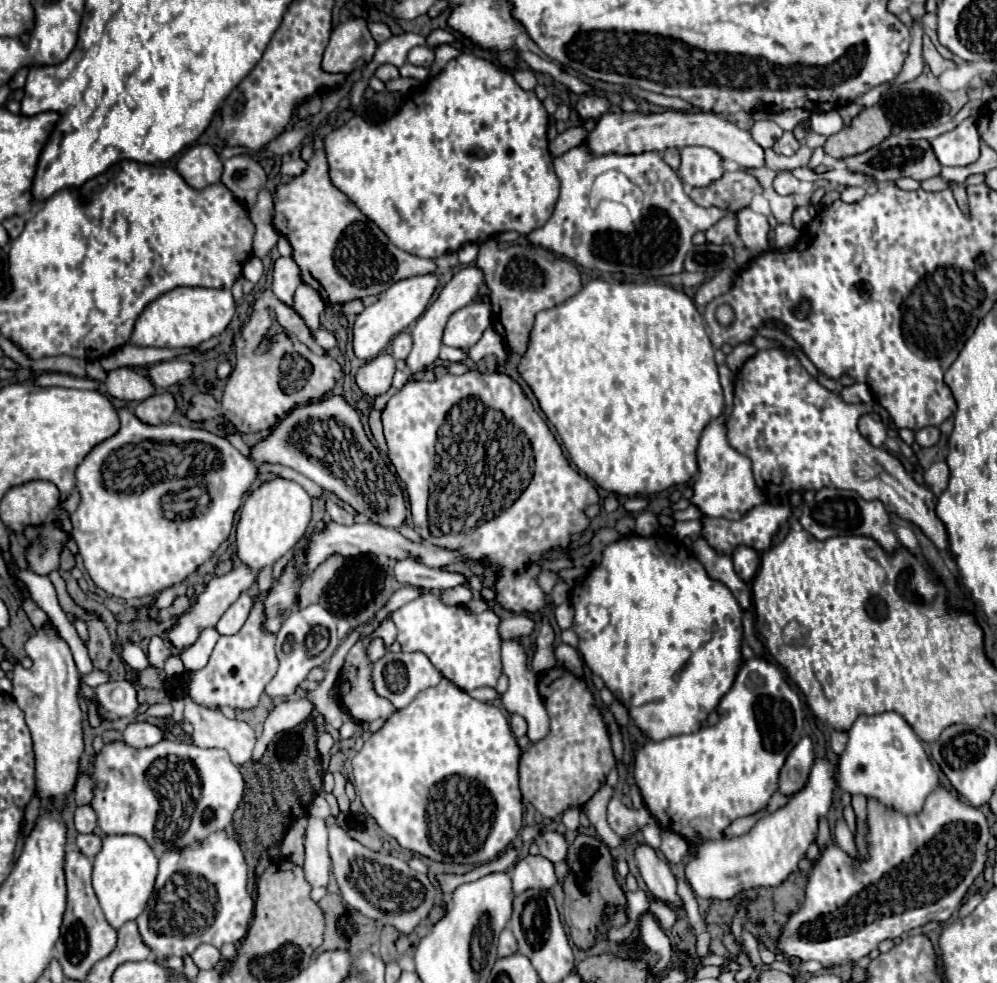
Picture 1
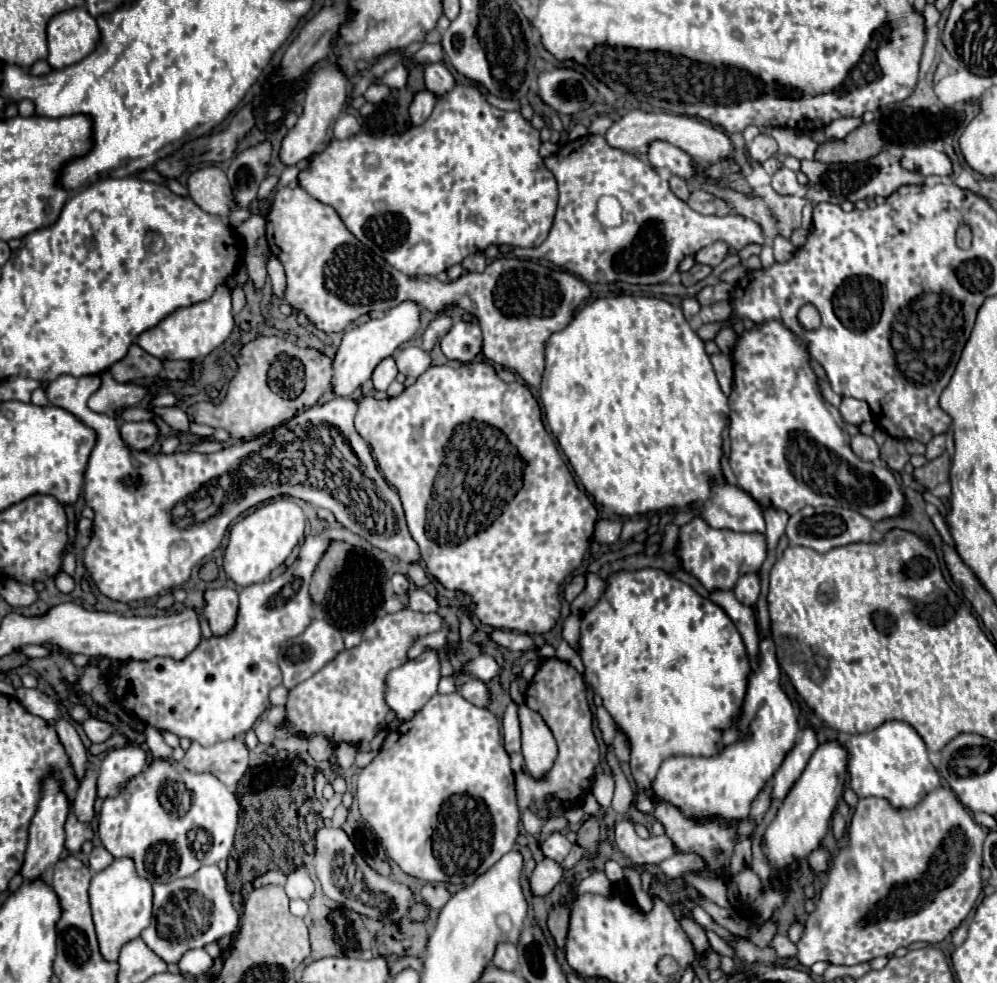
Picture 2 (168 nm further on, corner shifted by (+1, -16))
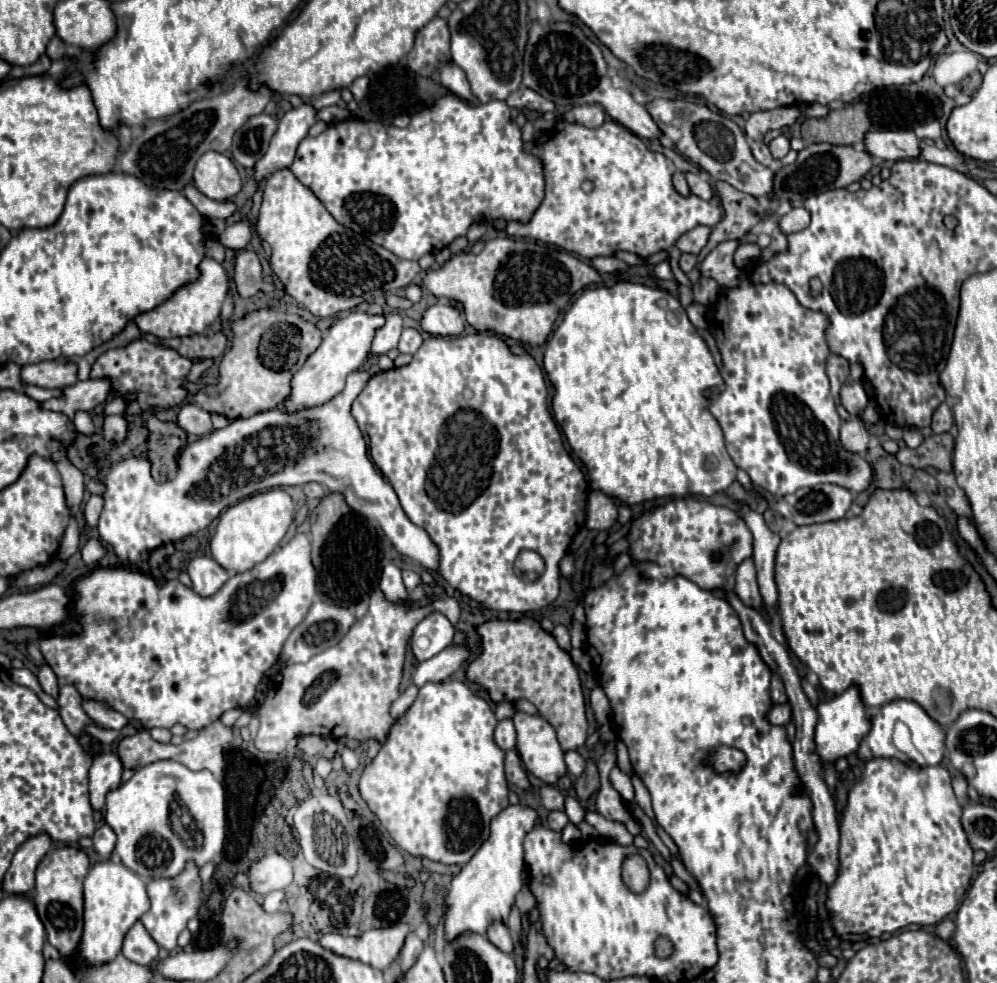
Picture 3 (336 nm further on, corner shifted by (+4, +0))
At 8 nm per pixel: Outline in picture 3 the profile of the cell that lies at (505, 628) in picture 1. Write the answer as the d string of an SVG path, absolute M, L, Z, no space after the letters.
M449 646L441 650L433 660L425 660L425 664L419 664L413 674L413 682L421 688L425 682L443 682L447 680L453 672L459 670L463 662L467 662L471 656L469 646Z

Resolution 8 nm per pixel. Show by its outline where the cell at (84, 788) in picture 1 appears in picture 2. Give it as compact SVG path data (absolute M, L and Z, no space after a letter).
M60 716L60 724L56 724L56 732L58 732L60 742L64 744L68 756L70 756L70 762L72 762L72 768L74 768L78 780L80 780L86 772L86 766L88 766L86 748L82 744L76 728L72 726L72 722L66 716Z

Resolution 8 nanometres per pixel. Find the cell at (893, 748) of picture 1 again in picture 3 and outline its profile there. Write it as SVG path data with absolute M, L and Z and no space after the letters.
M893 700L871 714L869 722L871 728L857 750L857 756L863 762L869 762L873 758L897 758L902 762L915 762L921 767L937 766L941 762L945 748L943 728L935 720L931 720L919 704L911 700Z

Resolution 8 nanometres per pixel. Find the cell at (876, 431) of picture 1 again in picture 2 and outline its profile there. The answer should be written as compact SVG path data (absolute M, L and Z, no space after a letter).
M856 434L856 436L852 436L850 446L852 446L852 452L854 452L860 460L866 460L866 462L876 462L876 460L880 458L878 446L876 446L874 438L870 438L870 436Z

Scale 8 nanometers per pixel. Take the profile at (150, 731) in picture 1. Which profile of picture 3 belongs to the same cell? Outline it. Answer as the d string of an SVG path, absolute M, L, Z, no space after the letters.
M99 752L93 756L93 764L89 768L89 794L91 794L91 806L95 810L101 810L105 806L105 792L109 788L115 788L121 782L123 764L117 752Z

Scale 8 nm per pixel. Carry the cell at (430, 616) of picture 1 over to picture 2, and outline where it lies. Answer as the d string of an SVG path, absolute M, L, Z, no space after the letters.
M470 678L460 690L458 690L468 702L476 704L476 706L486 706L490 702L490 694L488 694L488 688L484 682L476 680L476 678Z

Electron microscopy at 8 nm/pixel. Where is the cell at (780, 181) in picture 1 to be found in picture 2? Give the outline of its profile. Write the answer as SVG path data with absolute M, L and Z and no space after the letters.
M782 166L774 176L772 176L772 188L778 194L796 194L796 190L800 188L798 180L796 180L796 172Z

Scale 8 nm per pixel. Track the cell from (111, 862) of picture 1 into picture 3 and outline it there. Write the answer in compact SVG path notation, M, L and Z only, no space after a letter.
M101 860L91 866L85 876L85 926L81 936L81 952L77 954L77 962L83 958L89 964L105 964L113 960L121 952L123 936L127 930L149 910L149 898L145 892L145 880L129 870L123 862Z

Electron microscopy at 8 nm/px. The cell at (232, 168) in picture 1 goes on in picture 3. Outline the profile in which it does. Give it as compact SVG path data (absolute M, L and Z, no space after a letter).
M265 112L249 118L233 136L233 144L229 148L233 162L243 168L253 168L269 148L275 130L277 122Z

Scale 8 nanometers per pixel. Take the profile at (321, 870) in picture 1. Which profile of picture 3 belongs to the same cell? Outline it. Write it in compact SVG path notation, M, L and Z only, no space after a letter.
M271 854L261 858L249 868L251 890L267 894L273 890L283 890L293 882L293 866L281 854Z

